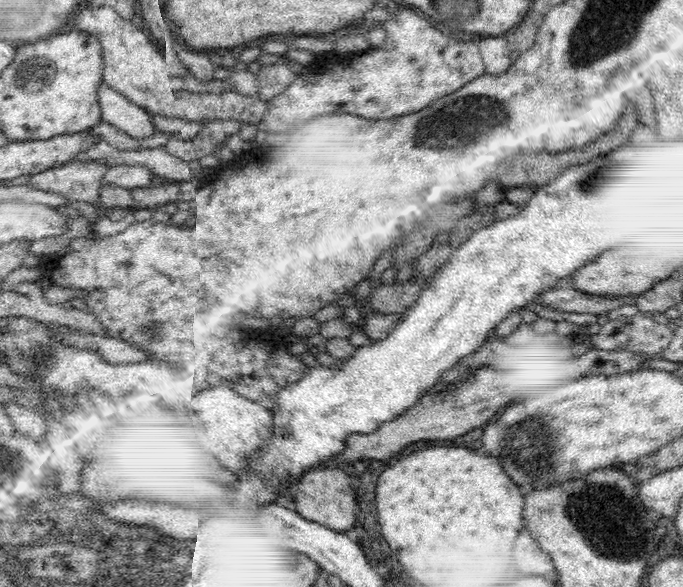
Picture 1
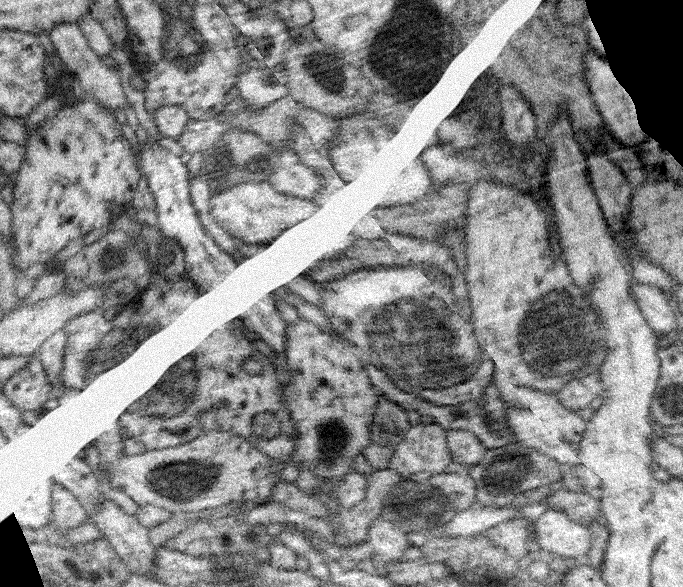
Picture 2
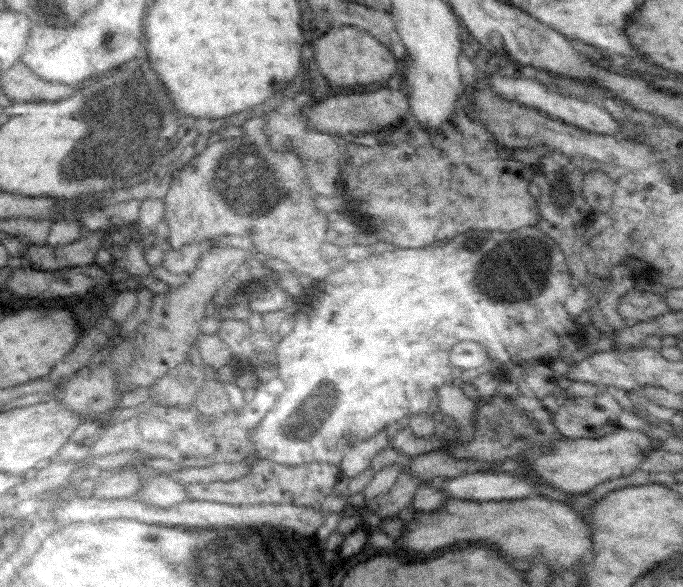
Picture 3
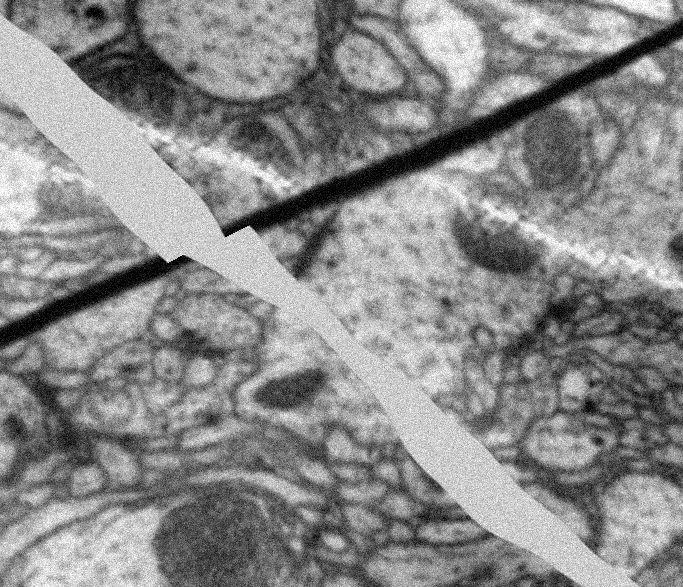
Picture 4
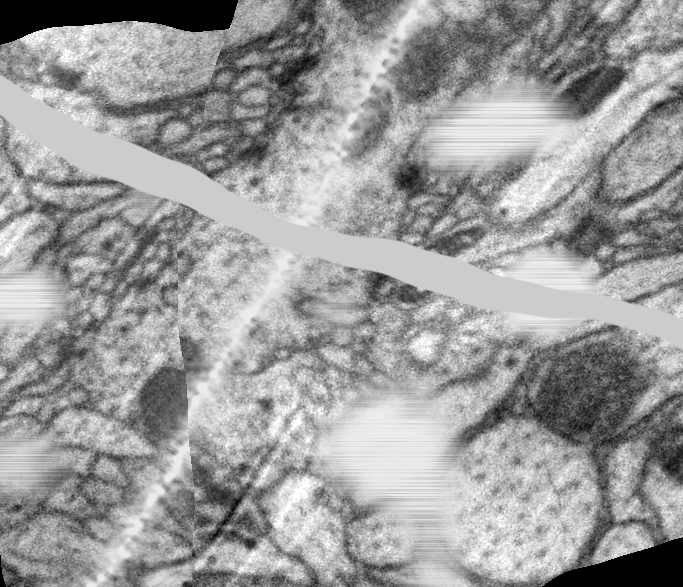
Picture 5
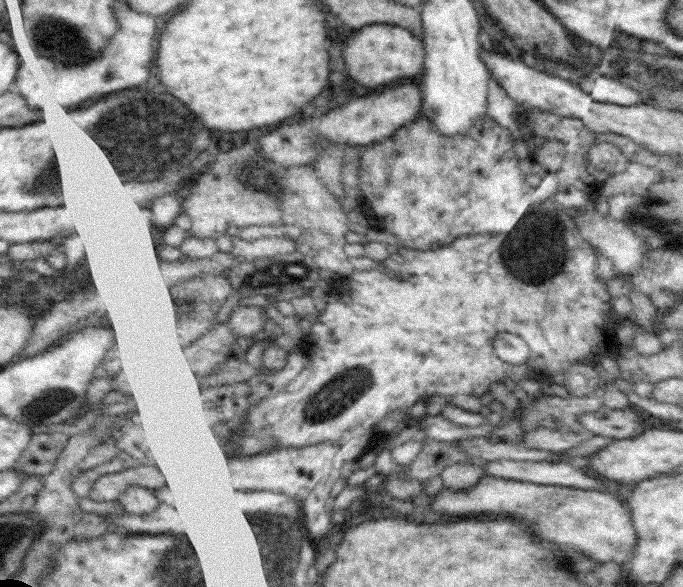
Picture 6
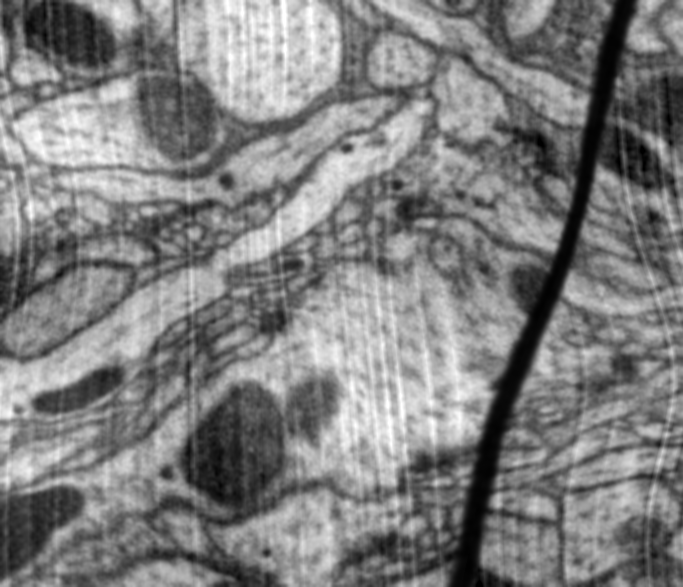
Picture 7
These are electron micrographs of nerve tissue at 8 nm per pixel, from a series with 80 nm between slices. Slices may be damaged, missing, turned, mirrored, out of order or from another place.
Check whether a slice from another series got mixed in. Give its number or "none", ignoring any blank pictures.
2

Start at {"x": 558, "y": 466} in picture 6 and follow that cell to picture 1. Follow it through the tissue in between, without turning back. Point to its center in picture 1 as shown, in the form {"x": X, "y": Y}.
{"x": 132, "y": 119}

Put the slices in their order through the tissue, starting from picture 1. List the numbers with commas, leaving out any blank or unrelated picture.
1, 7, 5, 6, 3, 4

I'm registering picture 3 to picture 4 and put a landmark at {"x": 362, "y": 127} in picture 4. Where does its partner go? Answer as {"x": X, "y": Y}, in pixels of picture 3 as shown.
{"x": 343, "y": 126}

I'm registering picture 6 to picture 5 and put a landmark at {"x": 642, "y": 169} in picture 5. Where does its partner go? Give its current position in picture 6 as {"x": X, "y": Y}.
{"x": 4, "y": 325}

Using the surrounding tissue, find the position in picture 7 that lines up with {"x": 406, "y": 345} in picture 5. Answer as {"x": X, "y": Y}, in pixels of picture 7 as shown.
{"x": 312, "y": 220}

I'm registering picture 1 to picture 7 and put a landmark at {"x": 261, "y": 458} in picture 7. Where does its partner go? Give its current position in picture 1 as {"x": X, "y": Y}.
{"x": 437, "y": 122}

